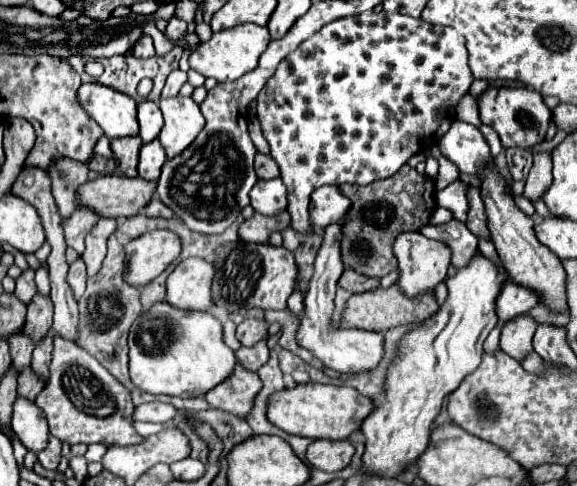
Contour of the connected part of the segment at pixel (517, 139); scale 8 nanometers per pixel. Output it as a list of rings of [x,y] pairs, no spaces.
[[[489,86],[483,96],[479,96],[481,122],[493,126],[501,138],[503,148],[533,148],[545,140],[551,110],[545,106],[543,96],[529,88],[493,88]]]

